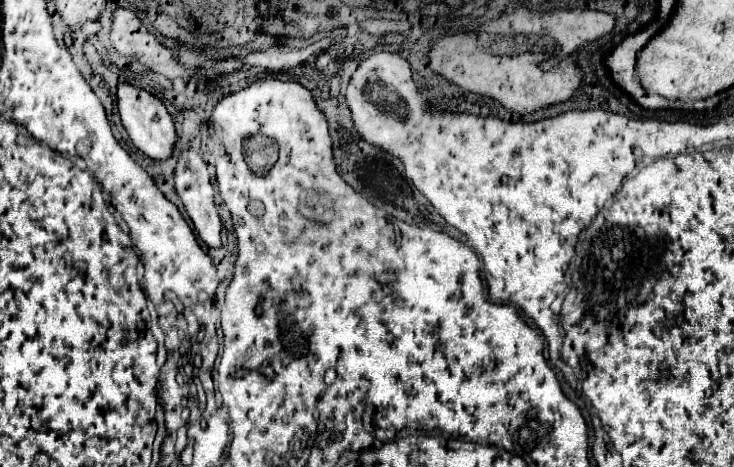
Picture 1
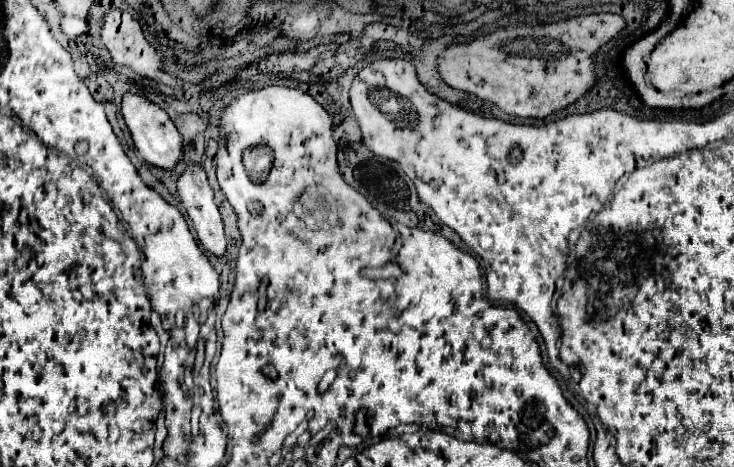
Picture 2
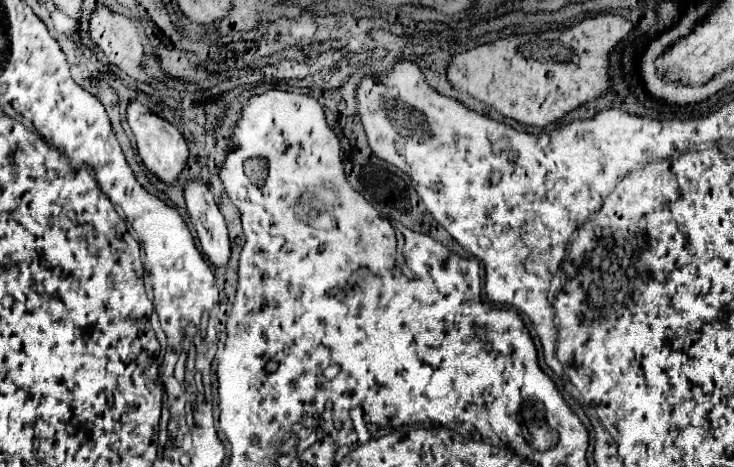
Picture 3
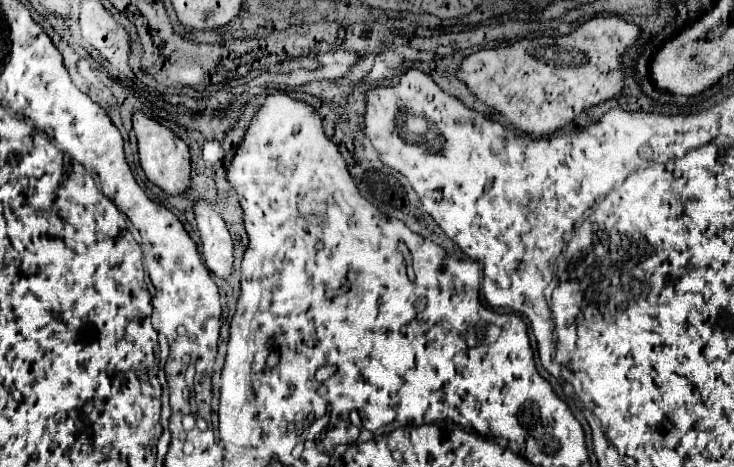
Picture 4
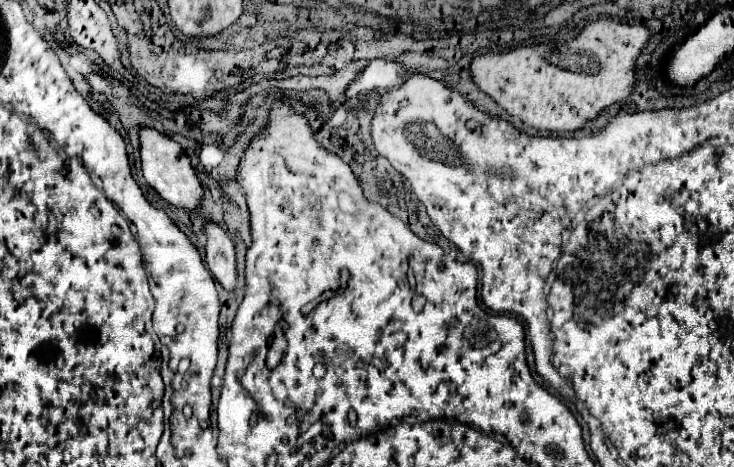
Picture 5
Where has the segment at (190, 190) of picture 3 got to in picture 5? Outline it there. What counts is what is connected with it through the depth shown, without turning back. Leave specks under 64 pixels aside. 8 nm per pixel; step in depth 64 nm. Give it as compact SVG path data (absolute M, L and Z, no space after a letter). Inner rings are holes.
M206 224L206 266L212 276L222 284L224 290L236 290L236 258L234 258L234 242L230 234L216 224Z

